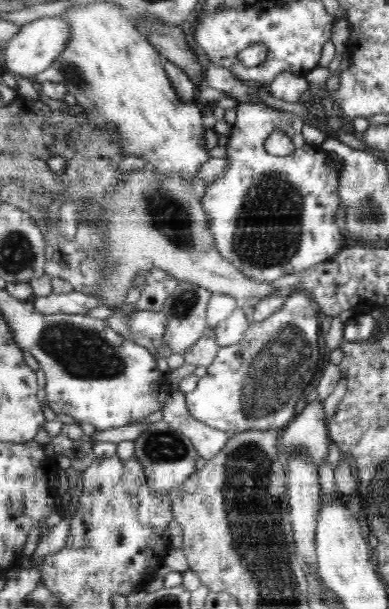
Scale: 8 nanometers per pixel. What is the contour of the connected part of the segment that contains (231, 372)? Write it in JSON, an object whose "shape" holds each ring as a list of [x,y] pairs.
{"shape":[[[294,291],[269,317],[250,323],[243,339],[230,346],[221,346],[207,373],[198,378],[197,387],[186,394],[189,414],[209,427],[235,434],[247,430],[283,429],[296,415],[295,407],[305,396],[303,391],[315,379],[319,367],[319,309],[314,300],[304,292]]]}

